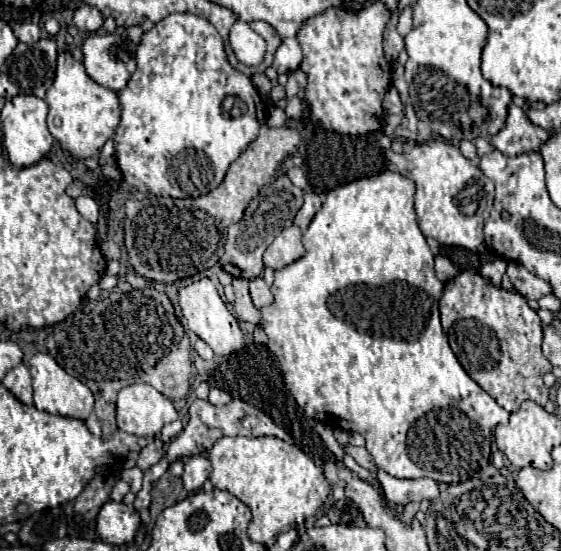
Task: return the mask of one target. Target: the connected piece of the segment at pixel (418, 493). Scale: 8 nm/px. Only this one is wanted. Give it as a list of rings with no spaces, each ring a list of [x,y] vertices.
[[[376,470],[376,480],[380,482],[382,492],[390,504],[406,506],[408,502],[434,500],[438,496],[438,484],[430,478],[400,480],[400,478],[392,478],[384,470]]]

